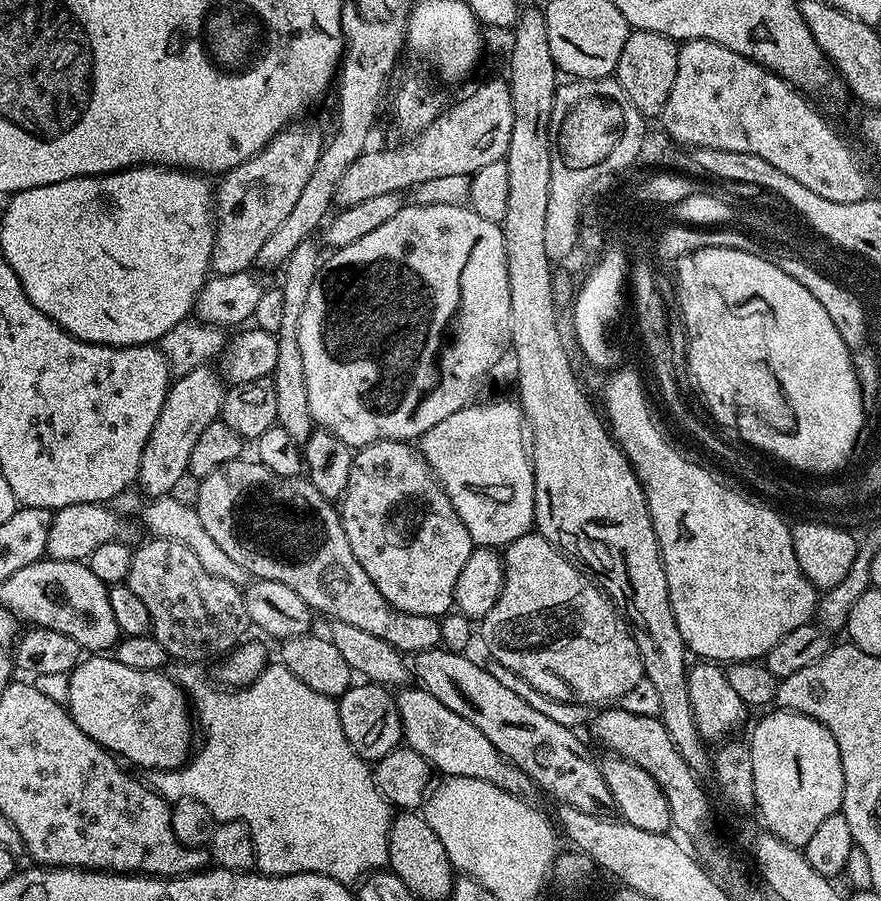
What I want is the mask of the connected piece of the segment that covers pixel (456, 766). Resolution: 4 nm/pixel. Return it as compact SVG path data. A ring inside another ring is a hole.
M404 686L395 693L396 709L404 731L402 740L409 748L422 754L437 773L445 777L482 778L507 792L524 794L530 788L528 776L491 744L490 739L464 717L447 709L421 686Z

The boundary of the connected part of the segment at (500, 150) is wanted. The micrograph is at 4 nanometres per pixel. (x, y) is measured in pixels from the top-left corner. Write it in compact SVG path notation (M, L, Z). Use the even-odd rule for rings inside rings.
M507 79L490 80L480 85L470 93L465 100L452 105L441 116L420 132L408 149L392 148L389 152L372 152L365 150L360 157L346 168L336 187L335 203L340 208L358 206L366 202L366 198L374 198L377 194L390 194L391 192L407 193L422 182L430 182L432 178L443 178L451 175L466 175L472 177L482 166L490 166L490 162L505 159L510 146L510 134L514 134L514 102L510 98Z

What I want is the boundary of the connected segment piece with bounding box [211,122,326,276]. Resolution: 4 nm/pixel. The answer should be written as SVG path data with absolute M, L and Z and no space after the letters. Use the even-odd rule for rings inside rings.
M304 123L283 128L261 152L223 173L221 180L224 181L214 190L216 241L212 247L211 271L215 275L249 271L256 264L258 250L262 250L266 238L294 210L326 143L326 136L314 125Z

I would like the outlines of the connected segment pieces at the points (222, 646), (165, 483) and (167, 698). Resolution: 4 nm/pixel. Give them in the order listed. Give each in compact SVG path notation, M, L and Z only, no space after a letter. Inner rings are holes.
M152 538L149 541L149 544L141 543L133 551L126 583L130 590L134 590L134 594L138 594L138 599L150 613L152 623L150 635L158 642L162 642L162 650L166 650L173 661L200 662L196 660L208 660L211 656L220 658L232 652L249 635L247 632L250 632L241 585L226 582L226 578L212 576L210 570L206 570L206 566L198 562L197 556L191 550L186 550L186 546L182 546L182 542L159 538Z
M212 366L195 368L184 376L176 376L171 381L168 397L158 414L158 422L150 432L150 438L142 452L138 488L145 492L145 497L166 496L172 491L177 479L189 473L190 454L202 435L202 430L210 422L220 419L220 407L226 391L221 373Z
M112 654L89 655L67 675L66 707L82 734L117 757L154 772L180 768L192 754L194 724L187 693L165 674L130 670Z

